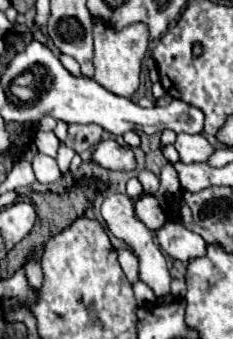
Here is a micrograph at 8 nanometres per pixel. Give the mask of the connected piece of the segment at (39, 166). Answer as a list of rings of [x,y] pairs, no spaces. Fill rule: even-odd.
[[[36,153],[32,159],[32,167],[36,173],[36,179],[40,183],[52,183],[54,181],[54,159],[42,153]]]

